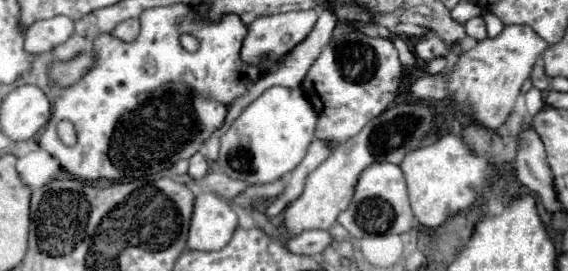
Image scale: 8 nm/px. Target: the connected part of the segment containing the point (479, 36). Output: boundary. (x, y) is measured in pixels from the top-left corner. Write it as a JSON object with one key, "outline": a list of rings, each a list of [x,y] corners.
{"outline":[[[471,18],[471,20],[467,20],[463,26],[465,26],[467,36],[471,36],[471,38],[475,38],[475,40],[483,40],[483,38],[487,38],[485,22],[483,22],[481,18]]]}

